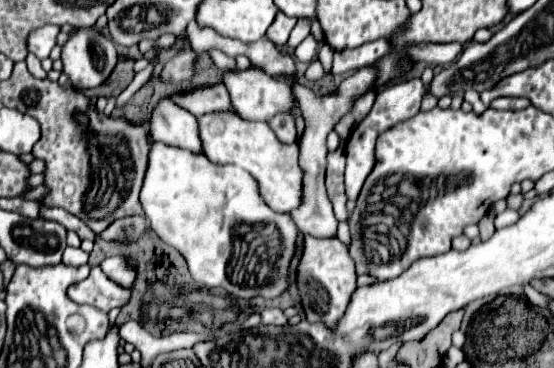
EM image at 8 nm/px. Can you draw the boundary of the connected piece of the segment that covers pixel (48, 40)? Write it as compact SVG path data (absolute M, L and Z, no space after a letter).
M42 26L38 30L32 30L26 38L26 48L28 52L36 54L40 60L50 56L50 50L56 46L56 36L60 28L58 26Z

